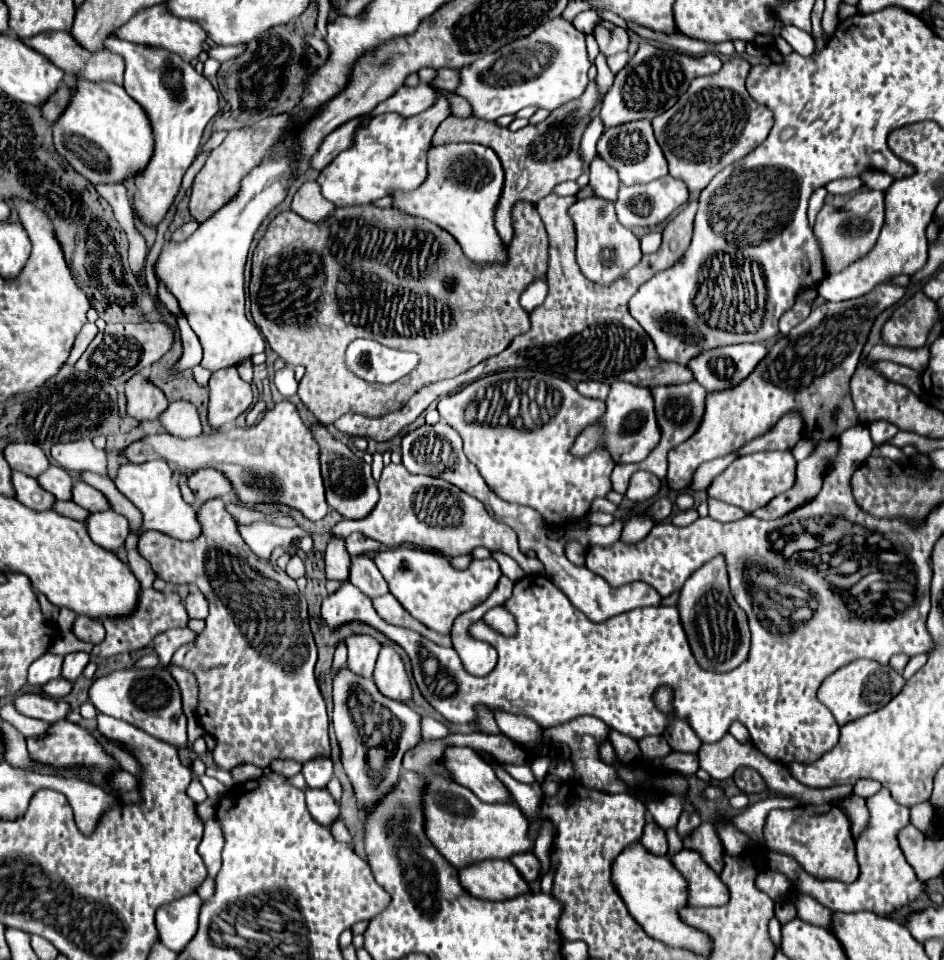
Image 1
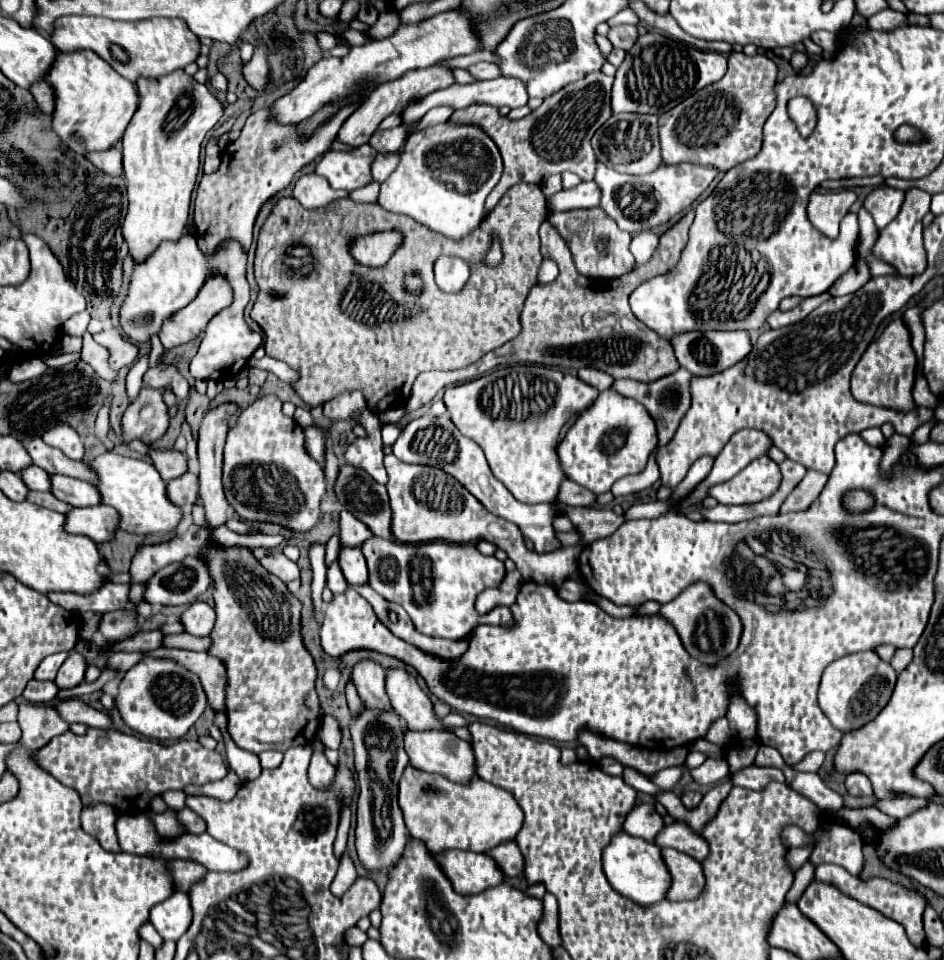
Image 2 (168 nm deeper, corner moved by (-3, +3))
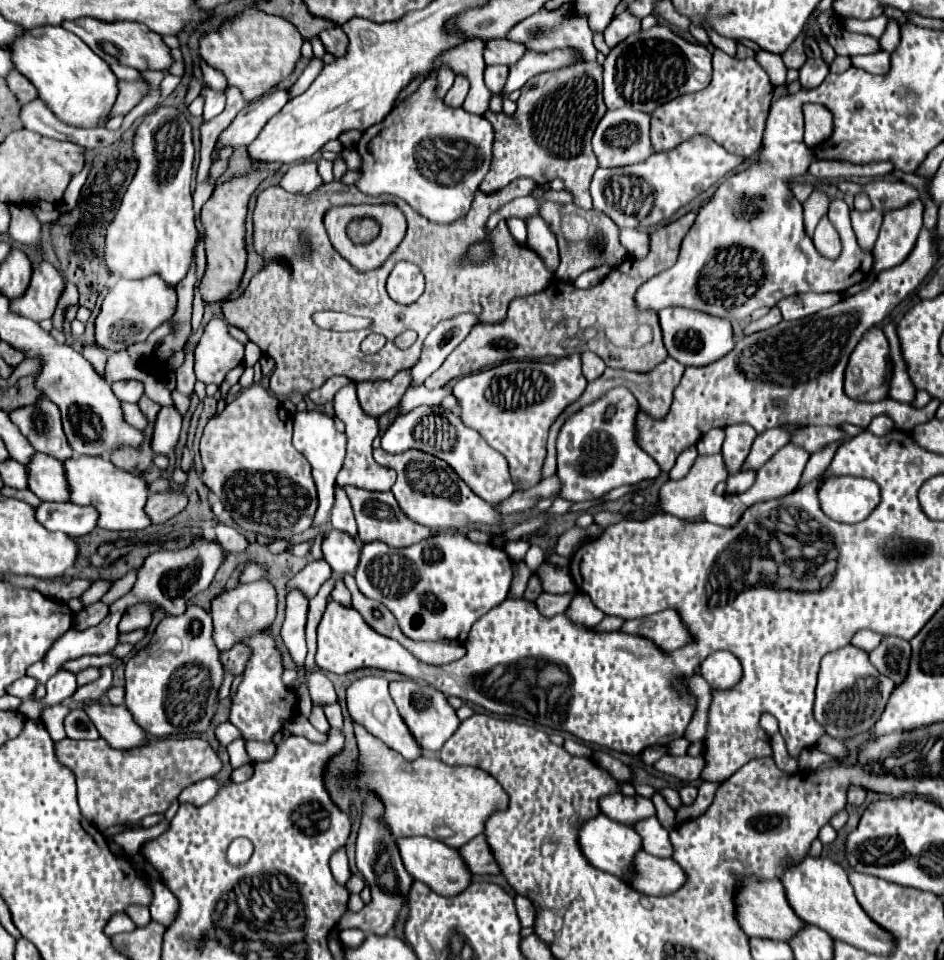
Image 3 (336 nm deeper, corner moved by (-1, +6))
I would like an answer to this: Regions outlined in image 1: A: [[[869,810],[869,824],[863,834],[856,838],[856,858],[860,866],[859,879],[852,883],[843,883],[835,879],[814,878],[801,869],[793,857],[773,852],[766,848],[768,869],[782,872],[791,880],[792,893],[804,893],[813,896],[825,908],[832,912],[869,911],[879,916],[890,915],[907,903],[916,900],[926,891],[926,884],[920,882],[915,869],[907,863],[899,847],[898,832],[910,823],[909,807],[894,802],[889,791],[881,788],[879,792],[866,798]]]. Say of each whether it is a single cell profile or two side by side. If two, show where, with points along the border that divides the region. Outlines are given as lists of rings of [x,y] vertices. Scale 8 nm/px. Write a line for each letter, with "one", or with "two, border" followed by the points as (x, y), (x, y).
A: one

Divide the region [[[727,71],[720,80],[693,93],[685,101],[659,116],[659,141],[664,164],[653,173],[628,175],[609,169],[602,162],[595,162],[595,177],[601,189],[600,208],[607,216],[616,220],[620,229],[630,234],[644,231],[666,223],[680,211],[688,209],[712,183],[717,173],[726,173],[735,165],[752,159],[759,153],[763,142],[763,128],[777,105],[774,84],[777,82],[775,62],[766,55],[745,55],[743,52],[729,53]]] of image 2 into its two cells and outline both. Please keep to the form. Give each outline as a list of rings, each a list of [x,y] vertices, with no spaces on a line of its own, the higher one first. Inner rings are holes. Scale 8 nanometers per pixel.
[[[732,52],[729,55],[724,77],[693,93],[685,101],[659,116],[659,141],[664,164],[674,166],[689,162],[693,165],[710,166],[717,169],[717,173],[726,173],[735,165],[740,165],[759,153],[764,125],[777,105],[773,91],[777,82],[777,67],[766,55],[757,54],[751,57],[743,52]]]
[[[600,161],[595,162],[595,167],[594,181],[597,181],[601,189],[600,208],[607,213],[607,216],[616,220],[620,229],[630,234],[662,225],[680,211],[688,209],[717,174],[717,169],[689,162],[674,166],[663,164],[653,173],[639,176],[618,173]]]

